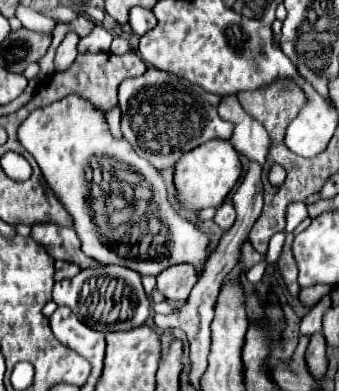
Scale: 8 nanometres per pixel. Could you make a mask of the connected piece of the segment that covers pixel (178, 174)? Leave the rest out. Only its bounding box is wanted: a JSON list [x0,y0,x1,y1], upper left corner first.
[175,139,243,211]

